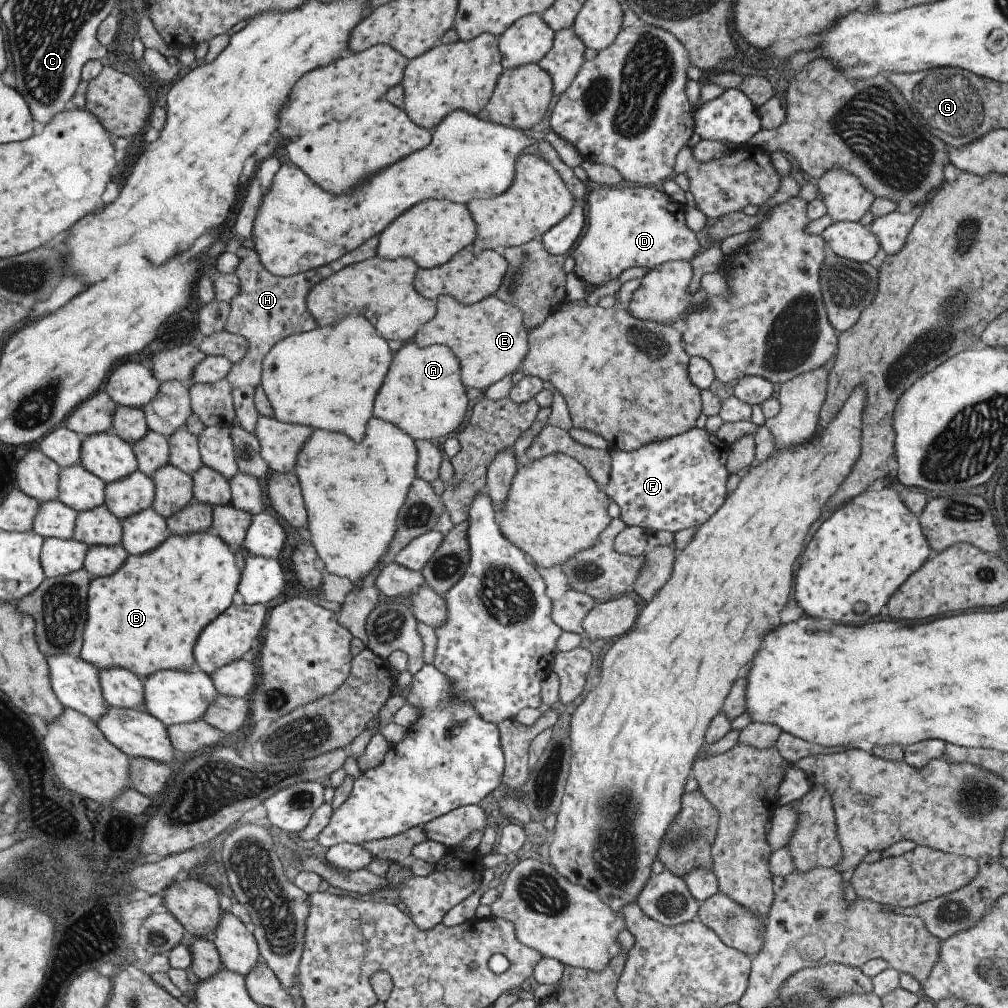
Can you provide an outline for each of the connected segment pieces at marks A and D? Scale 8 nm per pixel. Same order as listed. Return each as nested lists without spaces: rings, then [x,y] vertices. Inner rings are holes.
[[[415,343],[403,344],[393,354],[385,382],[375,396],[373,416],[391,422],[413,440],[435,440],[459,428],[467,412],[467,396],[459,376],[459,363],[448,346],[419,348]]]
[[[626,183],[623,188],[590,186],[584,202],[587,207],[587,226],[573,250],[575,264],[572,270],[585,284],[592,287],[599,287],[617,278],[623,270],[632,266],[653,269],[669,260],[693,260],[705,248],[704,237],[689,230],[685,224],[685,206],[672,202],[663,191],[659,192],[653,187]]]

